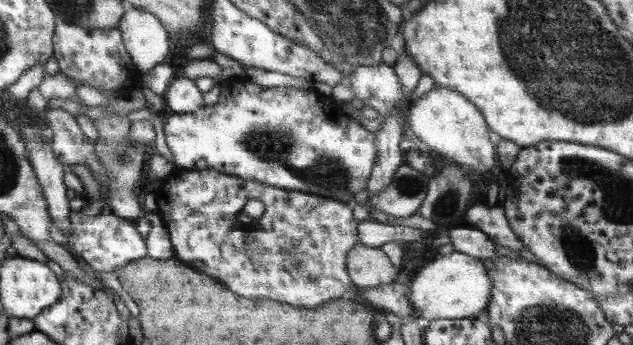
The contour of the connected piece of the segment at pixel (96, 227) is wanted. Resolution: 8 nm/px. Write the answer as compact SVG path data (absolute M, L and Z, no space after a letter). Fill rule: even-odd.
M81 211L69 213L71 220L71 233L65 235L69 249L73 257L81 257L95 271L115 271L115 268L123 267L132 261L141 260L147 255L147 245L139 231L131 220L117 215L97 214L95 216L84 215Z

